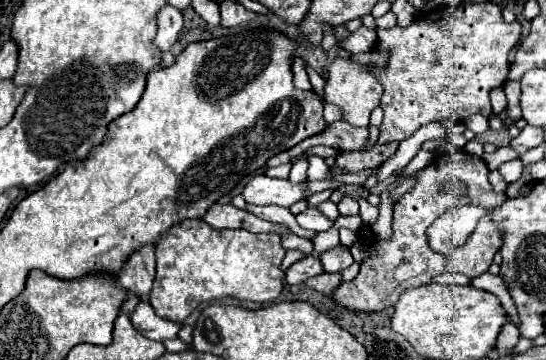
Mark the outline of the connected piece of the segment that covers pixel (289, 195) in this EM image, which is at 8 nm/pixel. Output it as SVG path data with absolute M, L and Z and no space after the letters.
M257 175L243 189L243 197L251 205L283 205L291 207L293 203L305 199L307 181L291 183L289 179L275 179L269 175Z

